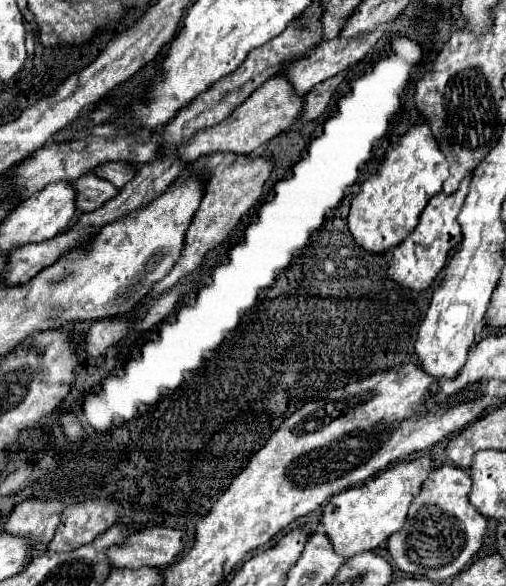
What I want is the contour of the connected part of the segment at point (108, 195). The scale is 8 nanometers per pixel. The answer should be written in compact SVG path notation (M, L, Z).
M88 173L86 177L80 177L74 181L78 189L78 211L88 213L98 207L102 207L106 201L114 199L120 189L110 185L110 181L96 177L94 173Z

